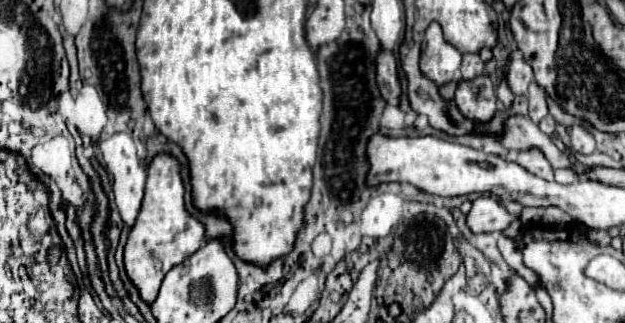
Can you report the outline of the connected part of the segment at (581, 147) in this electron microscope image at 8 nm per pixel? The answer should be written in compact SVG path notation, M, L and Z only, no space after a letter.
M578 123L578 125L574 125L574 127L570 129L570 137L572 137L572 147L574 147L578 153L590 155L590 153L596 151L596 141L594 141L592 133L590 133L582 123Z

